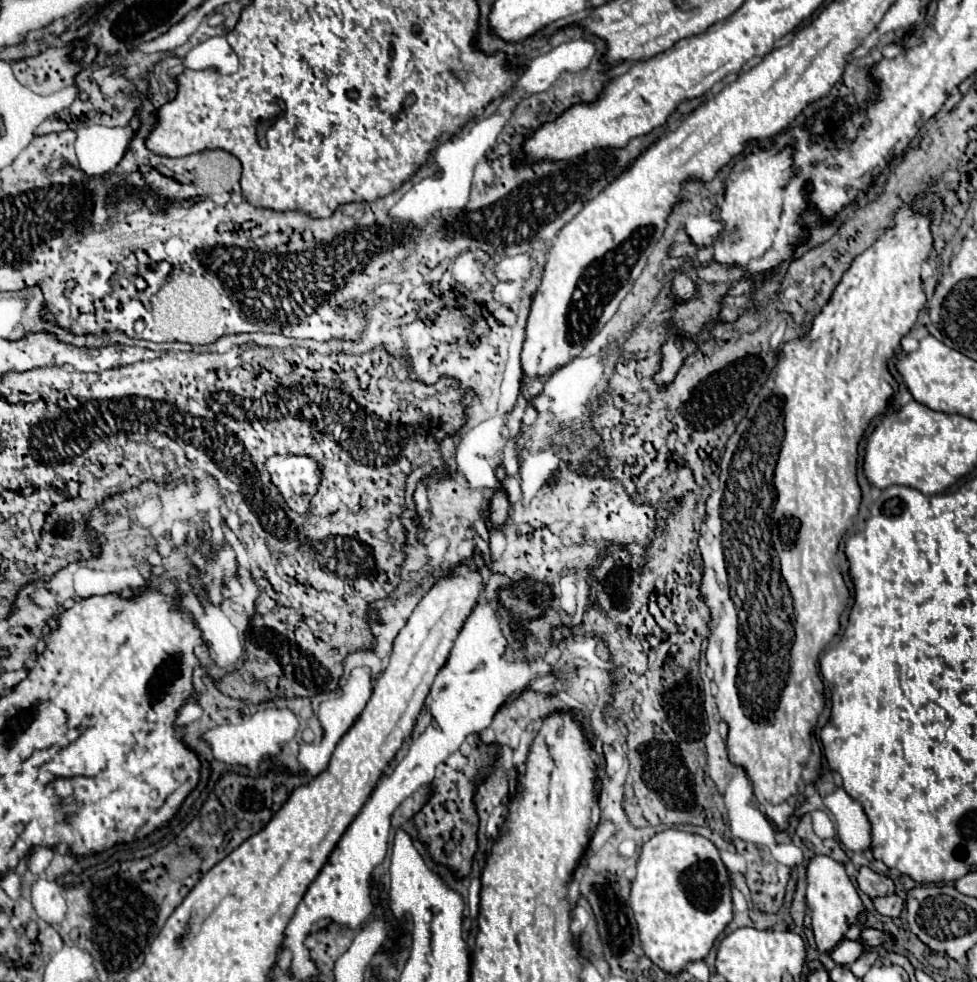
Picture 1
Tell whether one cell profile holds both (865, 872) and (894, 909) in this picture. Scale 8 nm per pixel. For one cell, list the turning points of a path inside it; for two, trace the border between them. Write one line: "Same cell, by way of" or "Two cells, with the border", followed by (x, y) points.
Two cells, with the border (873, 900), (876, 897), (895, 894)

